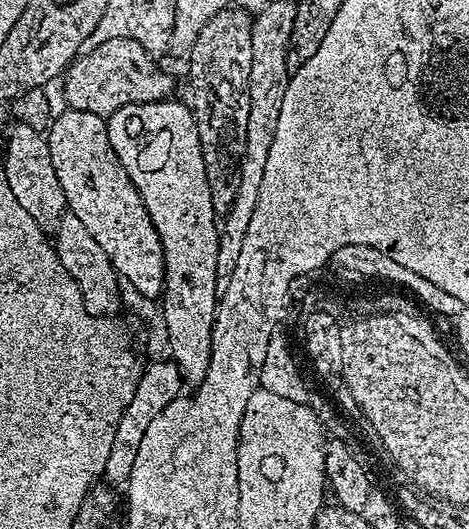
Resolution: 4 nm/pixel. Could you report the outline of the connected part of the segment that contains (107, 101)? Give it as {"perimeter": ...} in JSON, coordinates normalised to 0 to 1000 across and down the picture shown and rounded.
{"perimeter":[[[235,74],[186,104],[168,104],[132,142],[145,200],[190,210],[222,225],[269,198],[352,191],[367,181],[365,146],[301,81],[284,74]]]}

